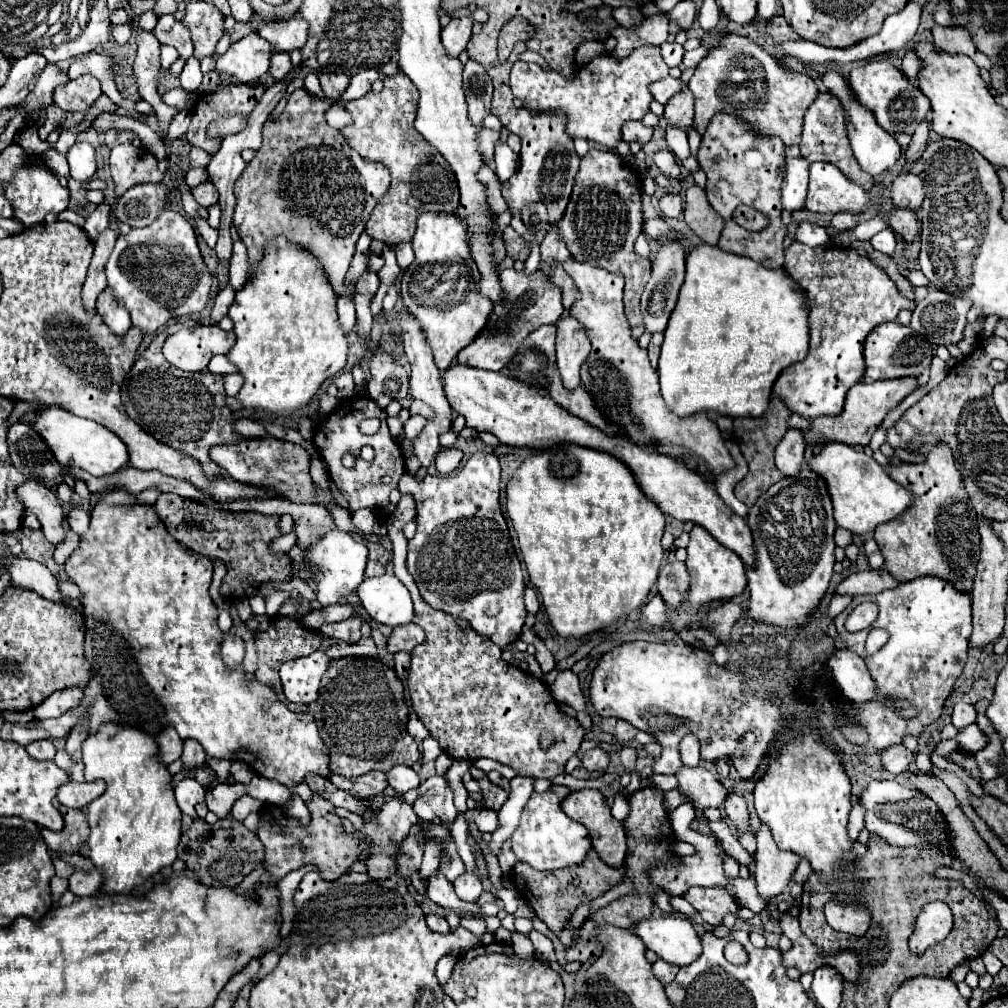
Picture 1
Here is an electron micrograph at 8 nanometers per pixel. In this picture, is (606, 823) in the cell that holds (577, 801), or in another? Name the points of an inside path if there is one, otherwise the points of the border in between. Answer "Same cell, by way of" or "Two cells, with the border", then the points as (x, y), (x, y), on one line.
Same cell, by way of (594, 809)

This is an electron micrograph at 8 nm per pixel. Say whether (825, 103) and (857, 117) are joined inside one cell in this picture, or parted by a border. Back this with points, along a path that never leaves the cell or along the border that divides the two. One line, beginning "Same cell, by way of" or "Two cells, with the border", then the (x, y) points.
Two cells, with the border (826, 90), (834, 94), (835, 97), (838, 97), (844, 105), (850, 146), (860, 168), (870, 176), (875, 177)

